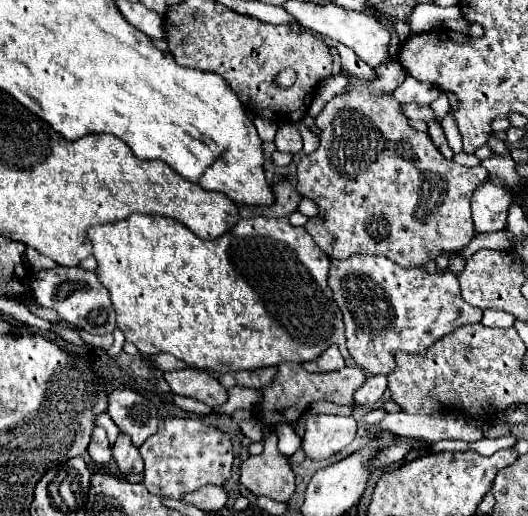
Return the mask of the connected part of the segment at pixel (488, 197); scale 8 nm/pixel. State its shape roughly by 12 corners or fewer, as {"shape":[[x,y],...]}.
{"shape":[[480,185],[472,195],[474,231],[506,227],[510,197]]}

